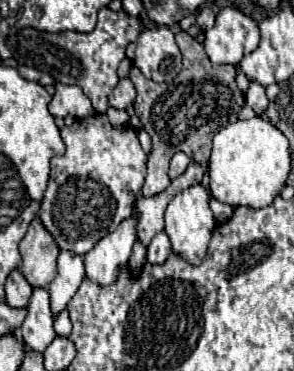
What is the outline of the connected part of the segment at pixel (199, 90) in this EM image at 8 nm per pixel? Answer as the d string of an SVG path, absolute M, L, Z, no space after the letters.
M185 31L177 33L175 41L177 41L177 45L181 49L181 55L183 55L183 69L181 69L181 73L175 77L175 81L171 85L155 87L155 83L151 79L145 79L141 75L141 71L137 71L137 67L131 67L131 71L129 71L129 79L135 83L135 89L137 89L137 99L133 103L135 115L141 119L143 129L151 135L151 141L153 141L151 143L151 153L149 153L149 159L147 159L147 177L145 177L145 185L141 189L143 197L151 197L151 195L157 195L163 189L167 189L167 185L169 185L169 177L167 177L169 159L177 151L187 153L193 161L199 161L199 163L207 161L209 155L211 155L211 139L213 139L215 131L221 129L223 125L235 121L239 117L241 107L245 105L243 93L235 83L235 67L233 65L215 65L215 63L211 63L207 59L207 55L205 55L203 45L199 45L197 39L191 37Z

